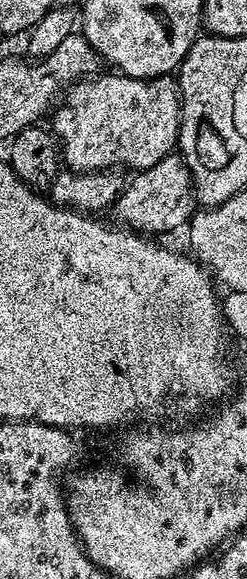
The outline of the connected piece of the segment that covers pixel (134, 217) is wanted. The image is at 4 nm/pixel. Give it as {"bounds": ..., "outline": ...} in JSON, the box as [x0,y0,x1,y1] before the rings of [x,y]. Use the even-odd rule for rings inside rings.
{"bounds":[111,154,195,234],"outline":[[[180,154],[165,156],[155,162],[155,166],[142,168],[134,176],[137,177],[126,183],[124,190],[111,205],[114,216],[112,219],[118,225],[142,234],[173,232],[176,228],[184,229],[188,225],[195,212],[193,175],[189,173],[189,168]]]}

